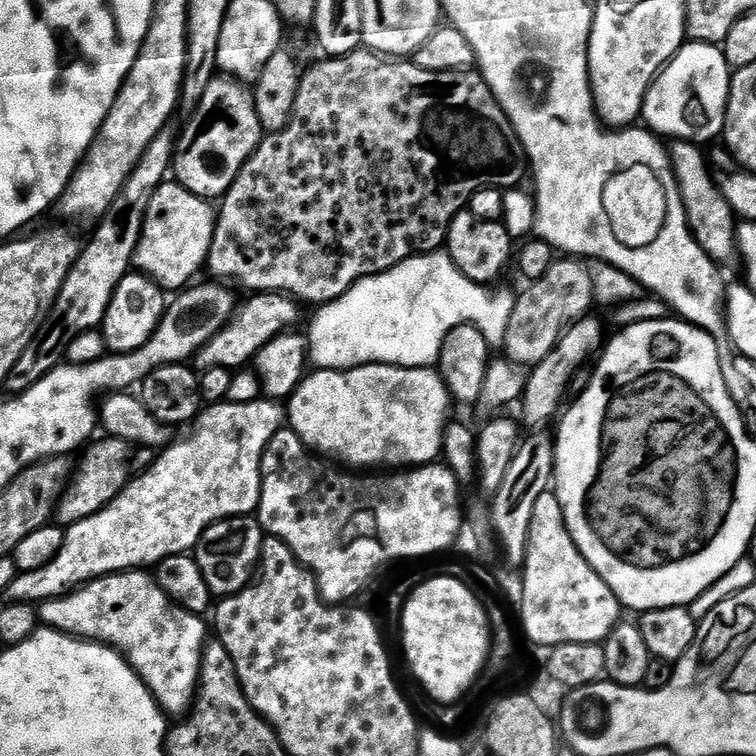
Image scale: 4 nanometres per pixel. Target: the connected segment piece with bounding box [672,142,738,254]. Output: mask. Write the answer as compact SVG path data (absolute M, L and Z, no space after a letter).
M680 142L675 145L676 153L672 156L672 164L676 167L676 180L680 183L680 196L684 199L684 212L688 215L686 225L695 236L702 250L711 254L718 254L718 252L732 252L737 251L737 221L732 221L734 217L734 210L730 204L720 204L720 201L725 199L725 193L720 188L712 192L714 188L708 188L708 184L714 180L713 173L708 172L708 168L704 165L704 156L700 153L701 149L691 142Z

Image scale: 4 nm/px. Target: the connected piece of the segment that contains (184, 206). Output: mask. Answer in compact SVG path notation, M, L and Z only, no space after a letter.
M175 182L160 184L148 207L142 238L136 251L135 267L165 290L183 289L191 281L188 279L207 265L217 219L217 209L204 197L195 196Z

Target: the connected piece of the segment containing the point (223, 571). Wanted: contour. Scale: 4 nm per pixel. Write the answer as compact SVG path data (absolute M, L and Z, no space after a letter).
M233 516L220 520L200 535L200 543L194 549L194 559L213 597L233 596L253 583L265 539L266 533L259 519L252 516Z

